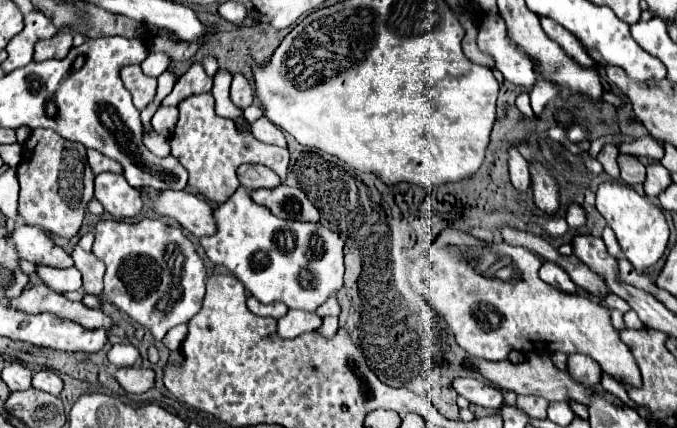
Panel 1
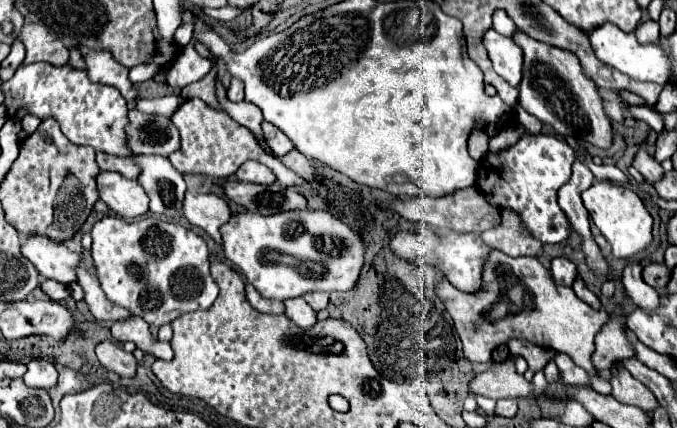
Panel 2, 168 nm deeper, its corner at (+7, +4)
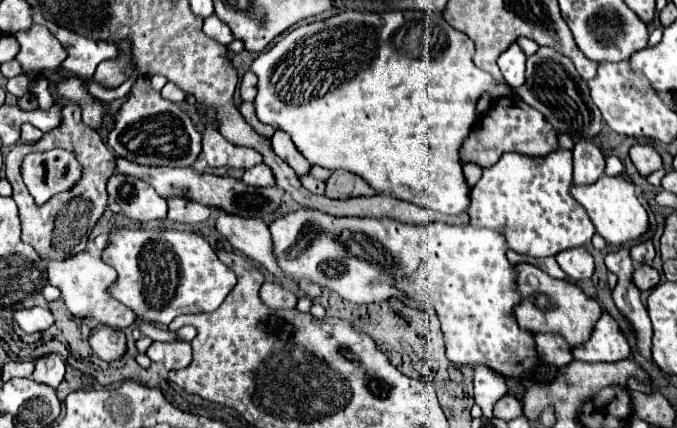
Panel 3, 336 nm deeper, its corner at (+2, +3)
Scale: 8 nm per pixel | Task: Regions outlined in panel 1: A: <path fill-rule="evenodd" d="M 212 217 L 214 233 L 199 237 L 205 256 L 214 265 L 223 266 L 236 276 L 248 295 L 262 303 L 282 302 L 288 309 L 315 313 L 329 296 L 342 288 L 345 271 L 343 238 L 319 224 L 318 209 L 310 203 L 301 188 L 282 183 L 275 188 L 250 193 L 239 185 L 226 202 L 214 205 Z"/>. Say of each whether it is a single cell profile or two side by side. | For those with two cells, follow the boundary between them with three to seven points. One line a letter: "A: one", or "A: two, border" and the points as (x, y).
A: two, border (251, 193), (249, 195), (257, 203), (265, 205), (278, 217), (318, 223)

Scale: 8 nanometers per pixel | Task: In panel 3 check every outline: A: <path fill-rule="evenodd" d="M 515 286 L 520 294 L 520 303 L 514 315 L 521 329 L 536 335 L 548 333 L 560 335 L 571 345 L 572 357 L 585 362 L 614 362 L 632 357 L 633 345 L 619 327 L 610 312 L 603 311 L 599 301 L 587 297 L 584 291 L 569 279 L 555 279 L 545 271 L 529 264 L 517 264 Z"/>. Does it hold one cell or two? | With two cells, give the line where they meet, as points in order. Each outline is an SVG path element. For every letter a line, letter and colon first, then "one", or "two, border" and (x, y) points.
A: two, border (603, 311), (595, 322), (588, 339), (573, 347)

